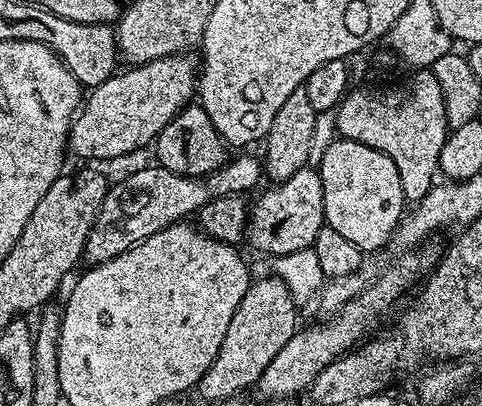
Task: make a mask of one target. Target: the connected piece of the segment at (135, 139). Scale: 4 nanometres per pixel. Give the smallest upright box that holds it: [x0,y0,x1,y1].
[68,54,198,161]

